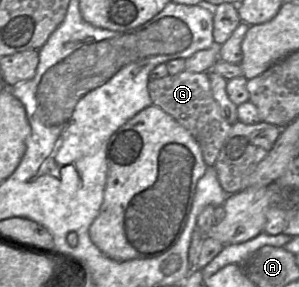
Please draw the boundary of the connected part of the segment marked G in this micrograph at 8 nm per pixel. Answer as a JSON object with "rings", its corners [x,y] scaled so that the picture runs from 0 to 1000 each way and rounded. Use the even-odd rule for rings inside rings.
{"rings":[[[615,244],[535,275],[502,275],[495,317],[512,366],[575,404],[645,470],[672,516],[679,557],[692,578],[712,582],[776,436],[746,411],[712,341],[696,254]]]}

